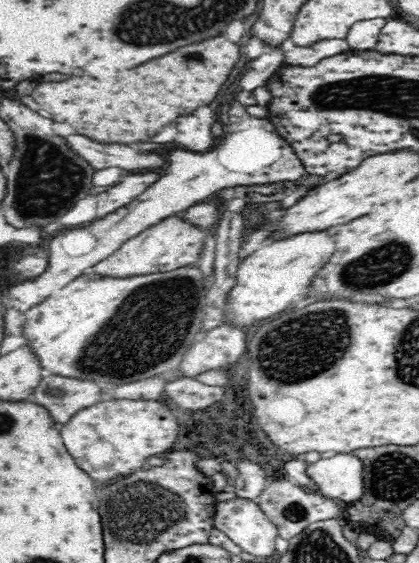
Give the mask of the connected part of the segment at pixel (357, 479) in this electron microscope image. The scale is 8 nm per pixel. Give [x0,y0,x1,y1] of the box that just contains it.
[304,453,363,503]

